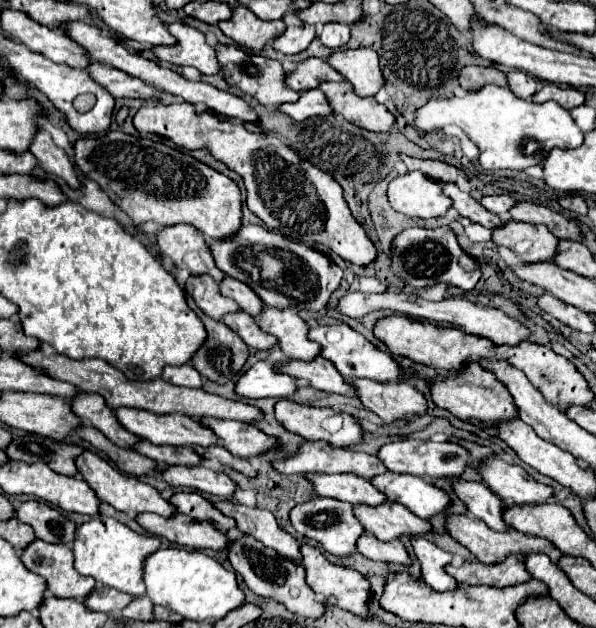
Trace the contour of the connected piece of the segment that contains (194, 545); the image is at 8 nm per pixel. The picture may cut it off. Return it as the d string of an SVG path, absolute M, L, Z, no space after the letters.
M145 512L137 514L135 520L149 534L167 538L169 542L191 550L221 550L229 546L229 538L215 526L211 526L209 522L191 520L179 512L175 512L171 518Z

